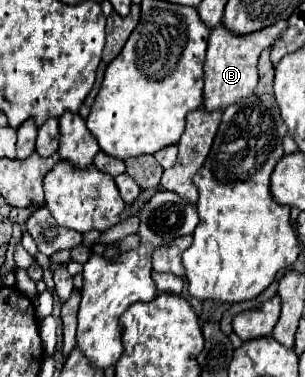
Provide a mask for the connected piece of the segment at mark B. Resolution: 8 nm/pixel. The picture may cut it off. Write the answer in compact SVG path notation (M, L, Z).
M277 22L273 26L267 26L255 34L247 36L235 36L227 32L221 24L213 28L209 36L209 48L205 58L205 90L203 90L203 108L207 112L213 110L225 110L225 106L233 102L241 102L249 98L249 94L255 92L257 86L257 60L259 54L271 46L287 28L287 22Z

